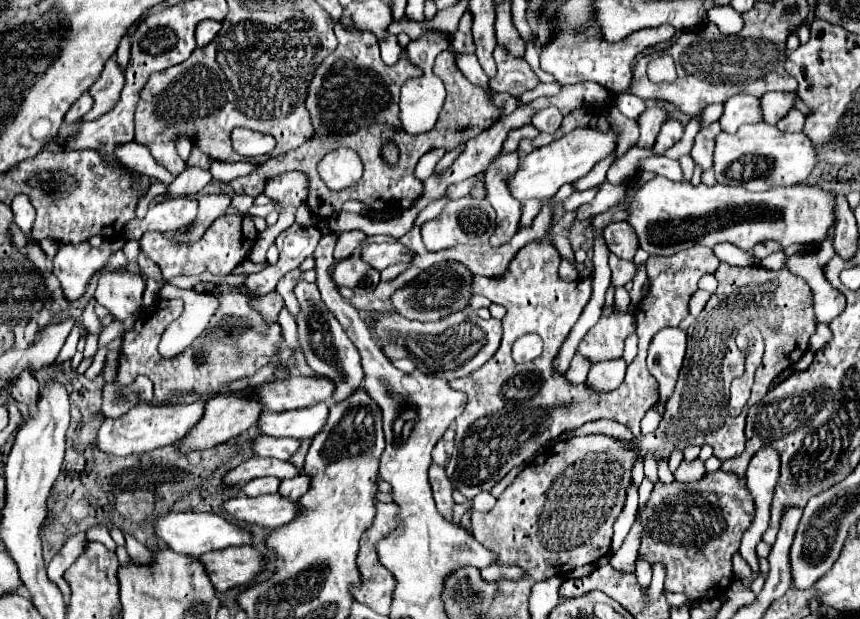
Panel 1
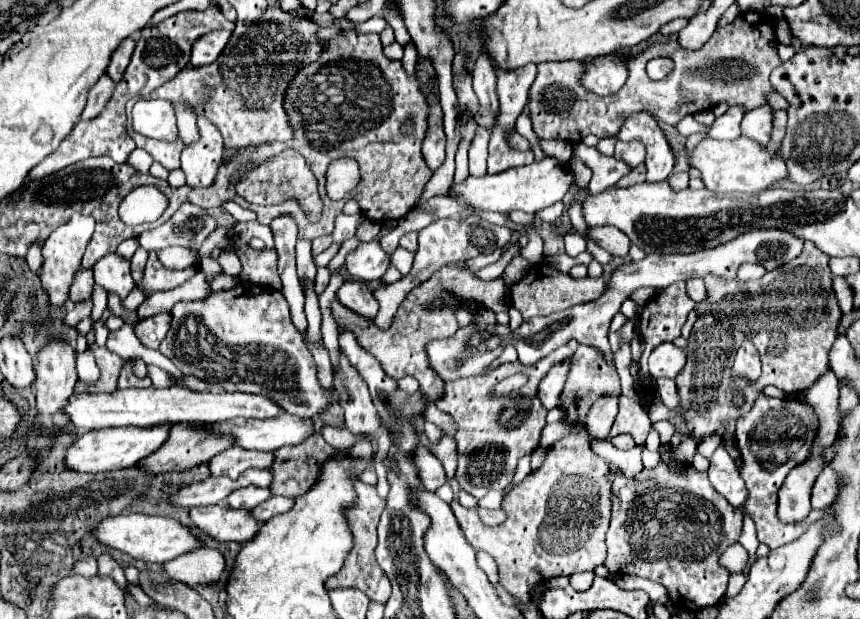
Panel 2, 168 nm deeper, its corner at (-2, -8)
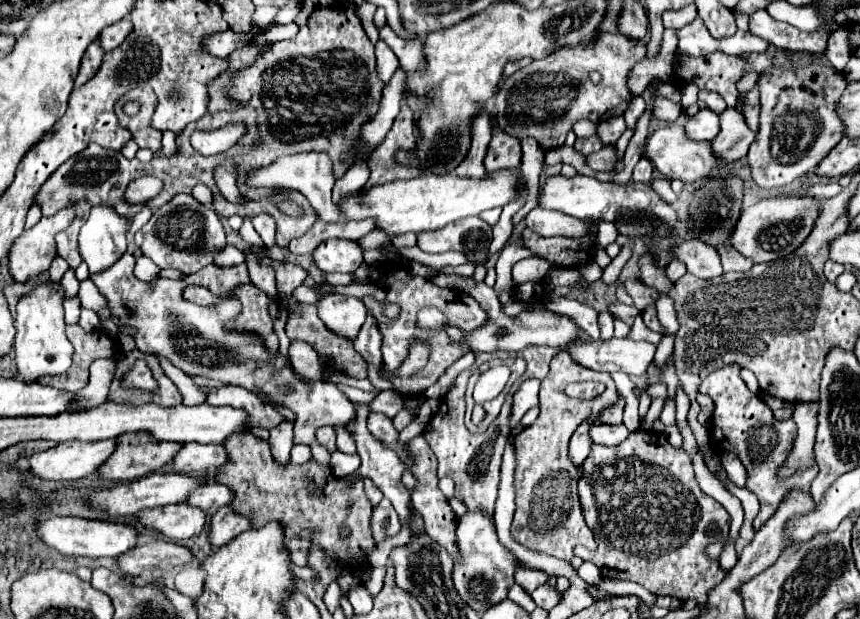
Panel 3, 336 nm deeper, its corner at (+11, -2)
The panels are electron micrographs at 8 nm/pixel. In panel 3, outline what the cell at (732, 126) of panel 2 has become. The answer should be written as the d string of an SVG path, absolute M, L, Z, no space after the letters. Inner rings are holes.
M701 109L685 121L685 135L693 141L711 141L719 131L719 115L711 109Z

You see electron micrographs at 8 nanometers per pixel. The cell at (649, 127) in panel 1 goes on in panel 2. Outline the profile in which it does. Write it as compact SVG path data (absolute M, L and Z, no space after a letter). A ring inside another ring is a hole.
M618 141L618 143L616 143L616 153L614 153L614 157L626 161L630 167L636 167L636 165L644 163L644 159L646 159L646 149L644 149L642 141L628 141L628 143Z

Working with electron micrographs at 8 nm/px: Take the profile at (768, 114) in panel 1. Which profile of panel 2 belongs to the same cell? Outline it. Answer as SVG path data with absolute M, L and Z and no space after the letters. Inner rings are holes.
M762 105L758 109L748 111L742 121L742 135L758 141L760 145L766 145L772 133L772 117L774 109L770 105Z

